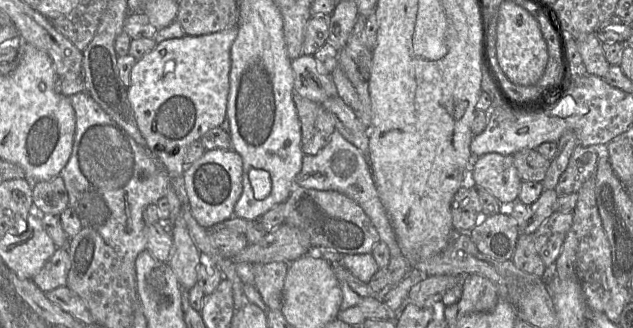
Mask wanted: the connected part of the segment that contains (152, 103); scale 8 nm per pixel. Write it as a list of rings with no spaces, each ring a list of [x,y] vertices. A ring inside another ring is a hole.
[[[237,27],[206,35],[163,40],[155,48],[137,60],[131,70],[127,86],[128,100],[135,114],[138,128],[146,141],[146,147],[160,160],[168,172],[172,186],[181,202],[181,214],[190,236],[202,256],[218,265],[232,283],[235,311],[246,303],[244,284],[233,258],[218,255],[210,241],[208,229],[199,225],[191,213],[184,188],[184,158],[190,144],[201,138],[209,129],[220,126],[226,119],[231,69],[231,46],[238,34]]]

